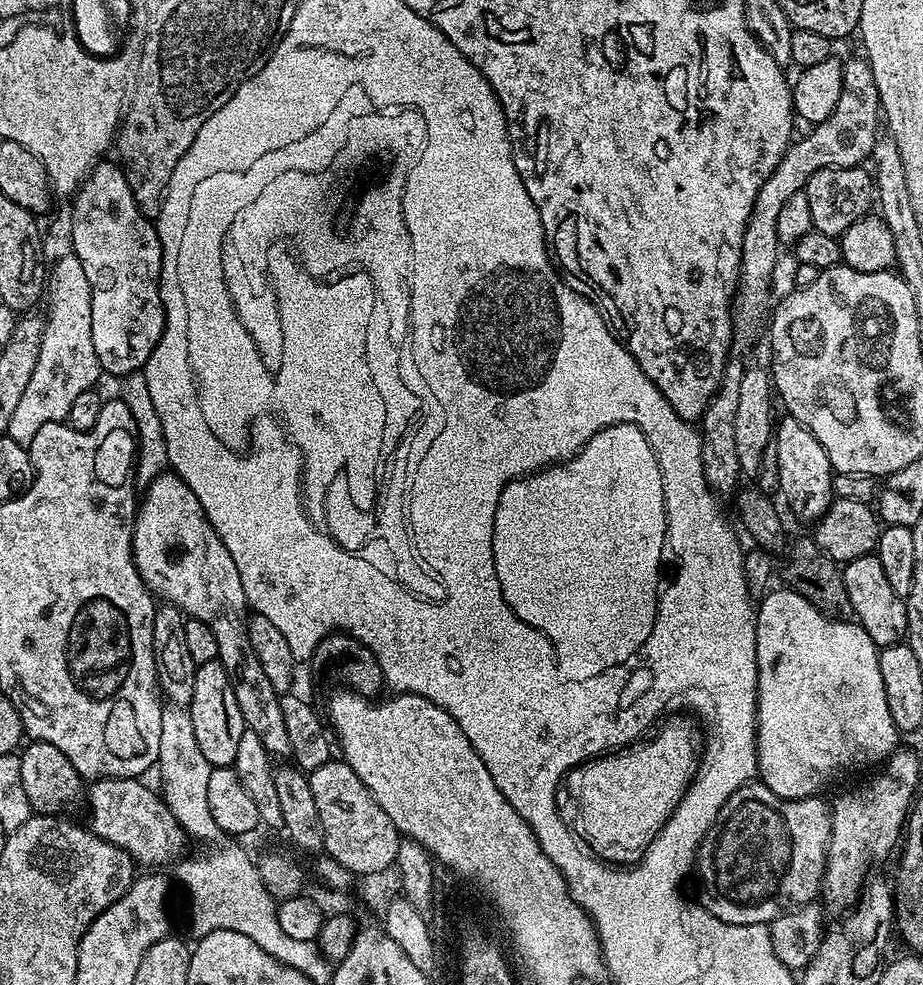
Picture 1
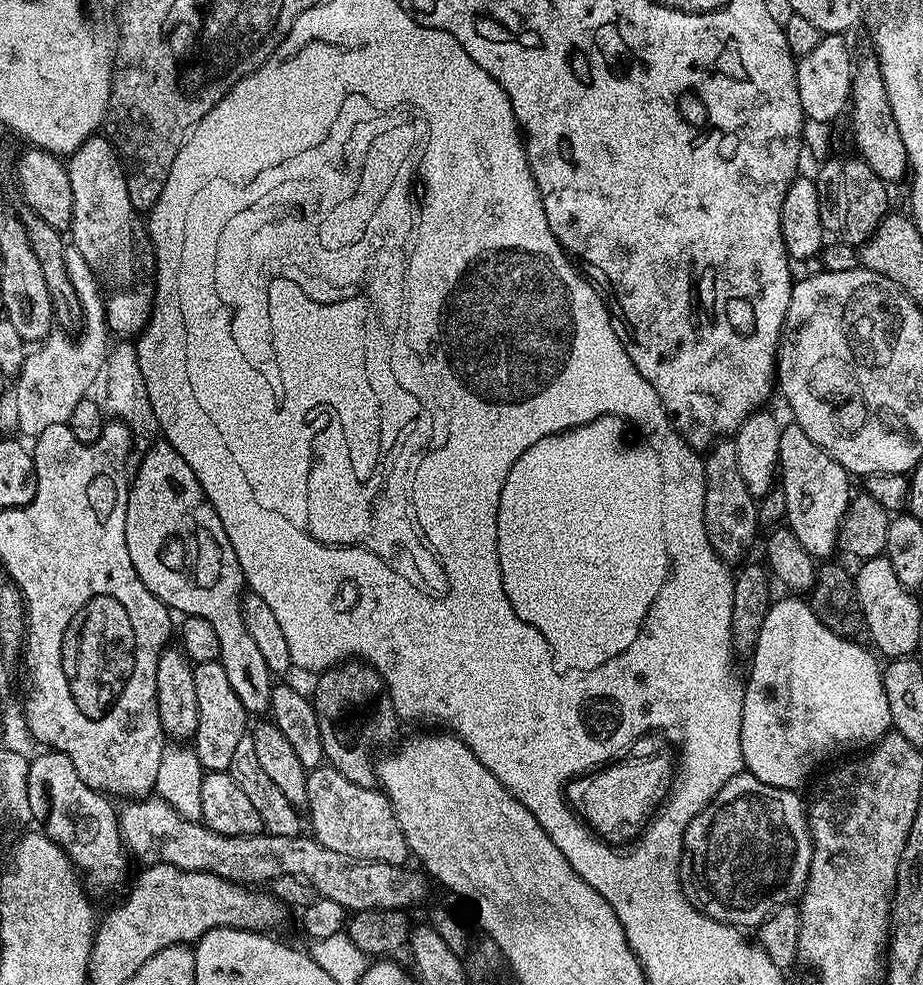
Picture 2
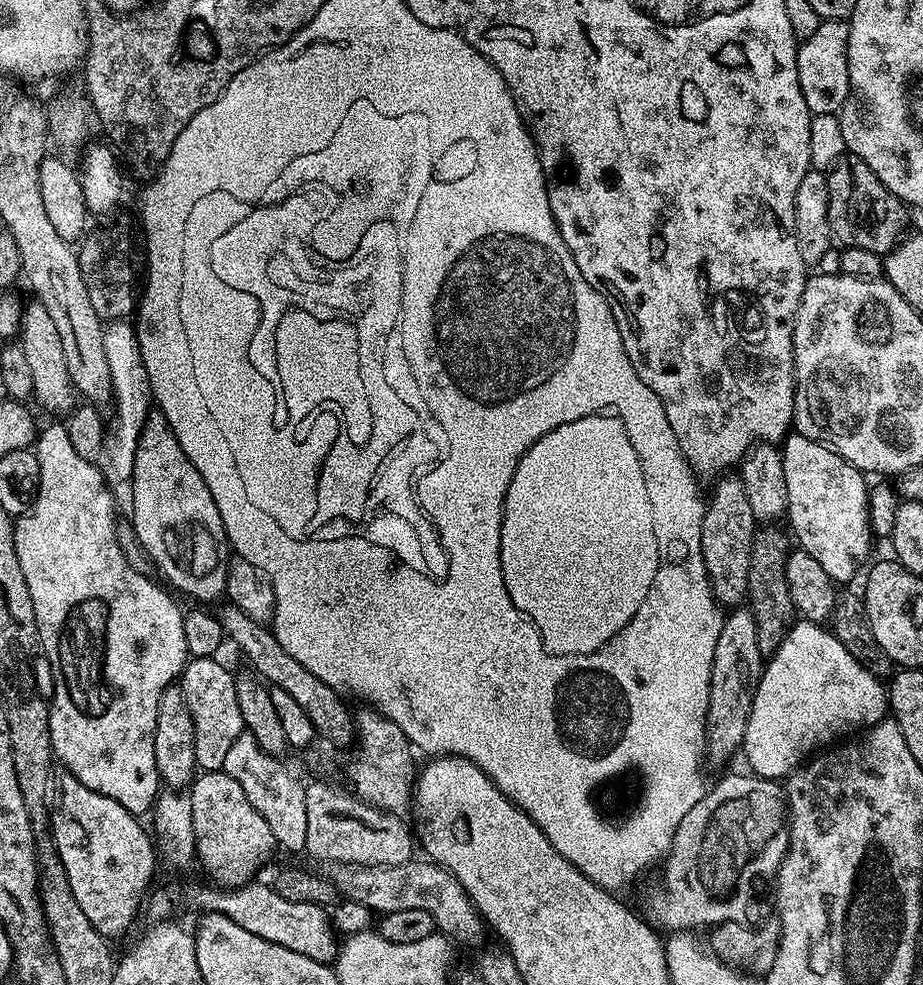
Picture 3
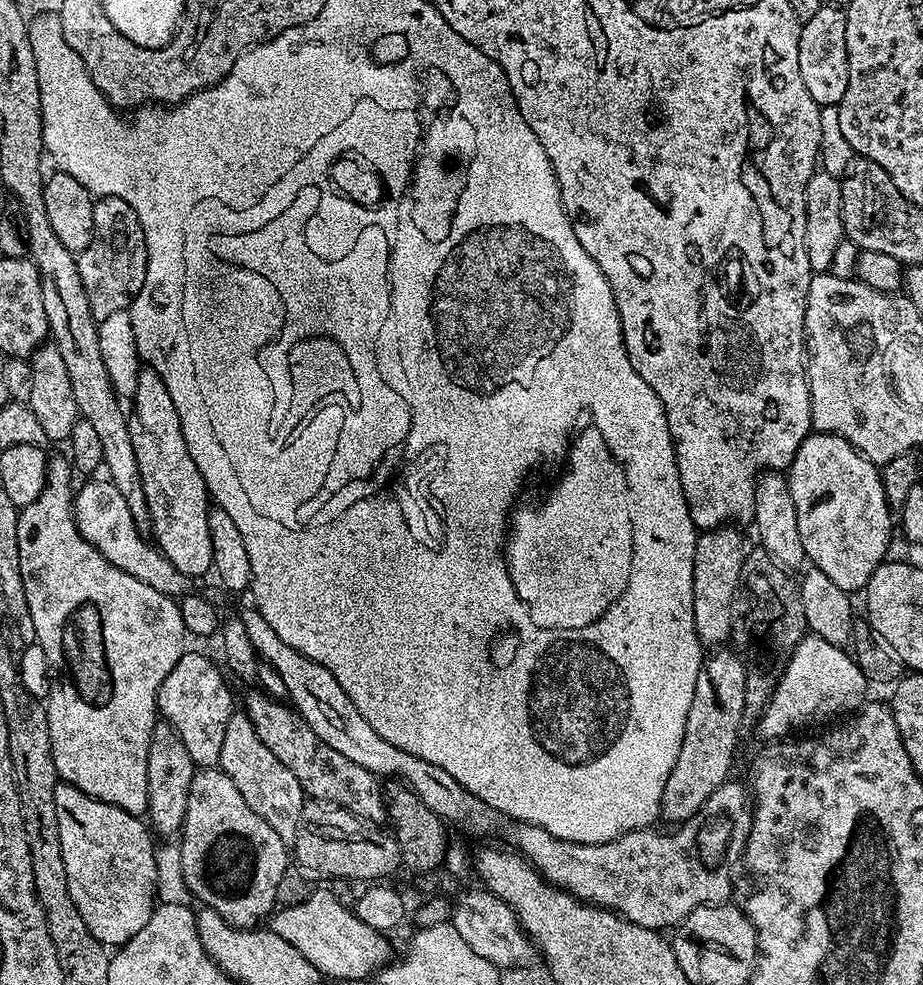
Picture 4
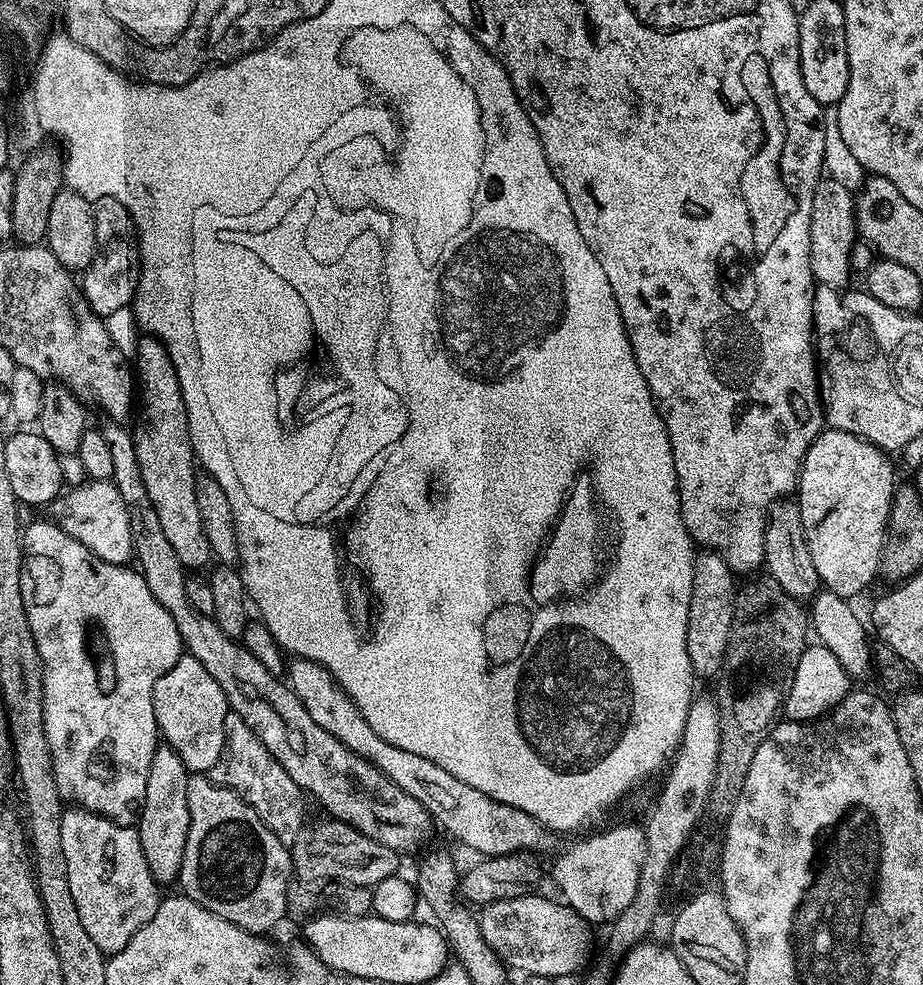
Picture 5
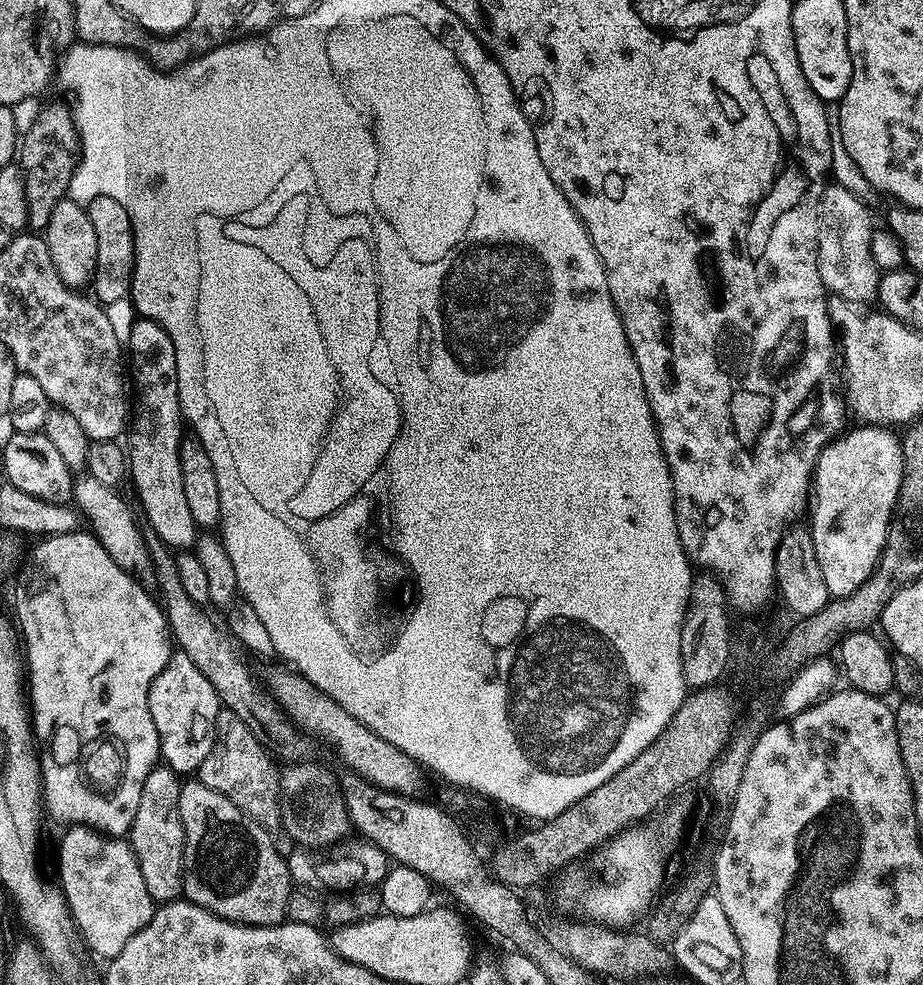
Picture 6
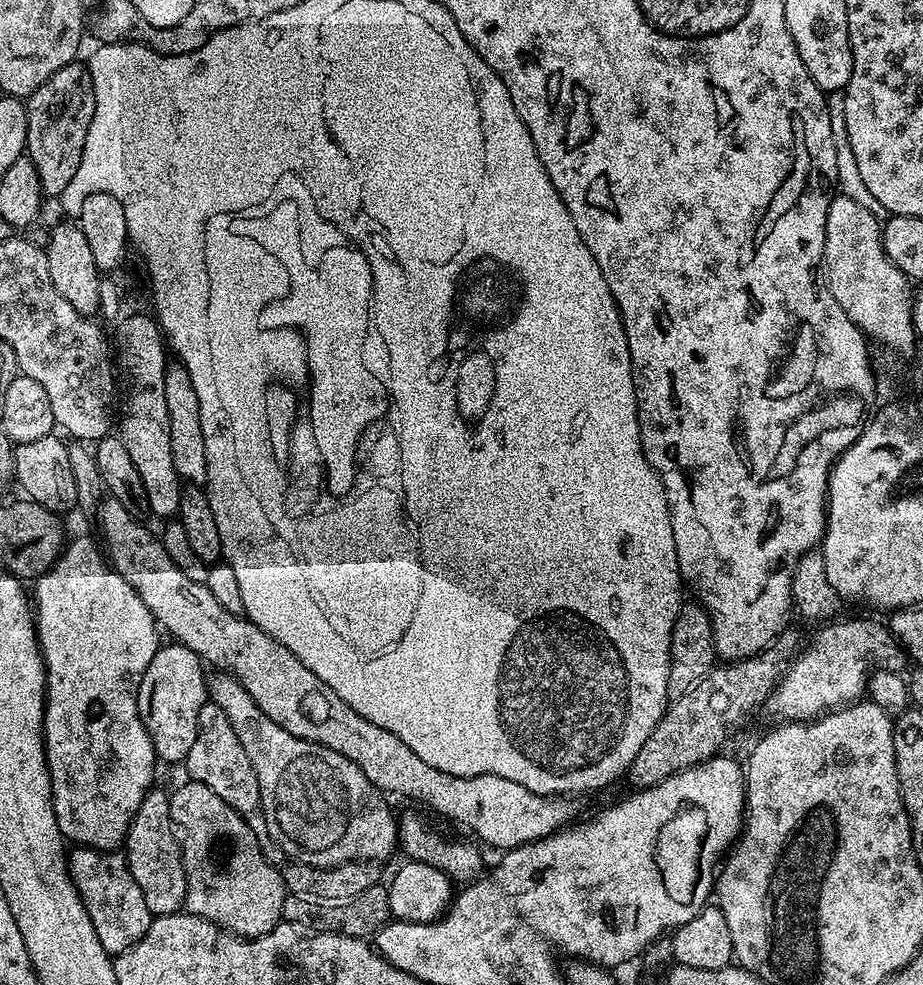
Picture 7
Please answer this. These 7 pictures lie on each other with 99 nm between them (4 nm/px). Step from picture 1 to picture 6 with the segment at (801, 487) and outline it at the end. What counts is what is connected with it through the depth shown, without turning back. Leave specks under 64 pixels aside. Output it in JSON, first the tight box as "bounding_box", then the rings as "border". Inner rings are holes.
{"bounding_box":[810,426,904,598],"border":[[[888,426],[856,427],[860,428],[837,435],[820,451],[814,473],[810,531],[832,598],[858,590],[879,564],[904,477],[900,436]]]}

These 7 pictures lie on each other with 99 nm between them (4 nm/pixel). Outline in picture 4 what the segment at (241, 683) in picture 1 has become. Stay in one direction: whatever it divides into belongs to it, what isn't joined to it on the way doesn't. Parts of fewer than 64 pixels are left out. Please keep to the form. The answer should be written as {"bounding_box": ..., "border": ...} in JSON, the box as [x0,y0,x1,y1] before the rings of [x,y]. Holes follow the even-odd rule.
{"bounding_box":[128,366,212,578],"border":[[[144,366],[137,374],[137,388],[134,395],[136,413],[128,416],[130,442],[134,442],[134,458],[138,458],[138,474],[142,474],[142,490],[146,490],[146,506],[150,506],[152,519],[151,537],[155,547],[182,574],[199,578],[209,575],[212,566],[212,547],[210,546],[210,526],[206,524],[210,497],[198,466],[194,466],[194,458],[190,458],[190,450],[186,450],[186,438],[182,438],[182,426],[178,422],[178,410],[174,410],[174,400],[170,398],[170,390],[166,390],[166,382],[154,369]]]}

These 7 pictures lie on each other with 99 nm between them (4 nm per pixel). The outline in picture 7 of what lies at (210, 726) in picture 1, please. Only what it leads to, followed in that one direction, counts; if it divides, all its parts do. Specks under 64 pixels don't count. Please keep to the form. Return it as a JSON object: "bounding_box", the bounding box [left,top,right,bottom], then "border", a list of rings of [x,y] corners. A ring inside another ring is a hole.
{"bounding_box":[136,643,209,765],"border":[[[165,643],[150,658],[146,674],[139,678],[136,701],[142,722],[152,736],[152,745],[157,757],[168,764],[179,765],[190,754],[198,730],[198,710],[209,703],[205,665],[200,656],[184,644]]]}

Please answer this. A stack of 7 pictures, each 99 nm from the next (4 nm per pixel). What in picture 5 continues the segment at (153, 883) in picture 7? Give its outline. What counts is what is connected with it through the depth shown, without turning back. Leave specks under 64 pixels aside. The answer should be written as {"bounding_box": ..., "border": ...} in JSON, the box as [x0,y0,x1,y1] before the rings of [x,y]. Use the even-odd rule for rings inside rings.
{"bounding_box":[138,747,190,885],"border":[[[157,747],[150,762],[150,774],[146,774],[146,798],[140,807],[138,831],[142,842],[142,854],[150,874],[161,885],[177,879],[182,866],[182,854],[186,850],[186,834],[190,830],[190,806],[186,798],[186,786],[190,773],[173,748]]]}

